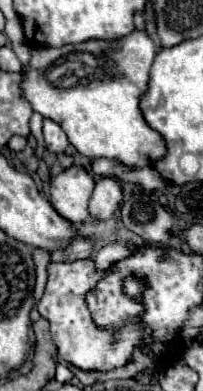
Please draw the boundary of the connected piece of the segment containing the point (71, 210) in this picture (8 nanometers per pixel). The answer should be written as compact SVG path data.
M70 166L52 178L50 204L72 224L82 224L88 218L88 198L94 190L94 176L82 166Z

